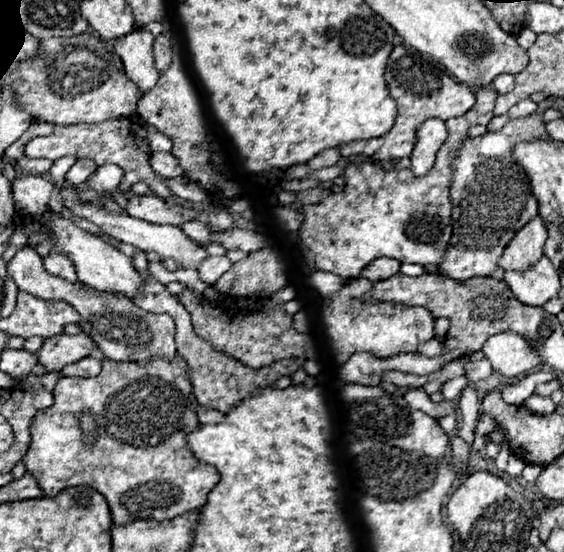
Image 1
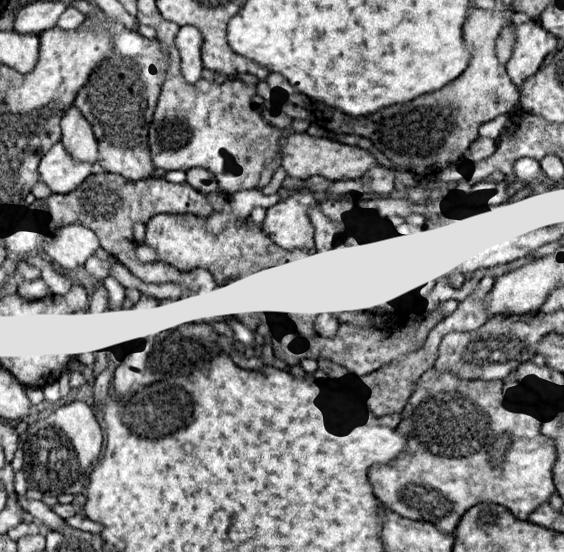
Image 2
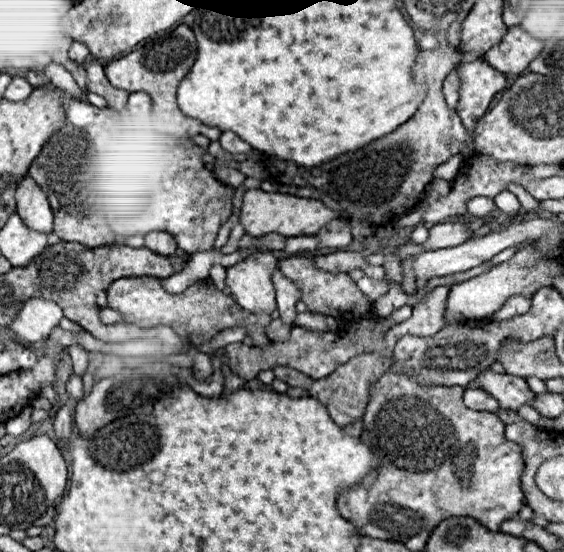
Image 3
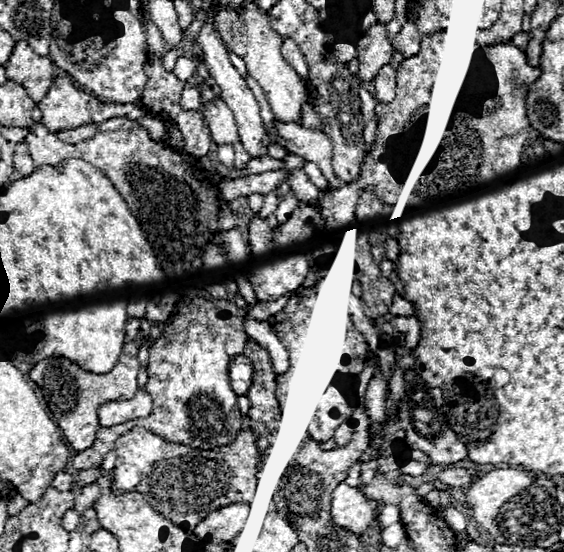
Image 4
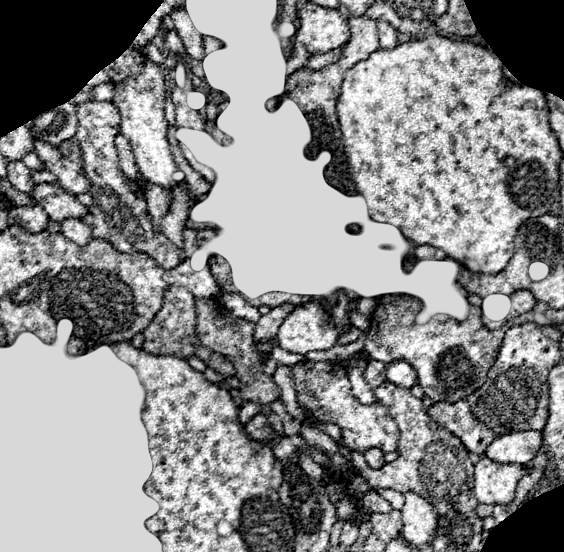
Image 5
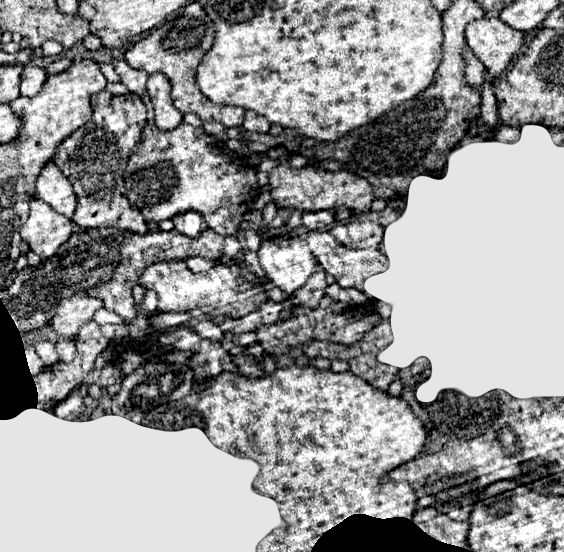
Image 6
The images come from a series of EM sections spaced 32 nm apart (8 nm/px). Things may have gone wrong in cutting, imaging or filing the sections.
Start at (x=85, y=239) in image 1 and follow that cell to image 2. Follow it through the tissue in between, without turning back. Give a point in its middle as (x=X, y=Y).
(x=518, y=292)

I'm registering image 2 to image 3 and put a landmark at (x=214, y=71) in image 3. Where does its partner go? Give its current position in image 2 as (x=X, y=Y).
(x=267, y=12)

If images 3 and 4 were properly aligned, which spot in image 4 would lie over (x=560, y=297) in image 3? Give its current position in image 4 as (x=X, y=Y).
(x=276, y=6)

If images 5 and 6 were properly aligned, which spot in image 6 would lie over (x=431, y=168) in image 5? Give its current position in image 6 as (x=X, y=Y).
(x=317, y=61)

